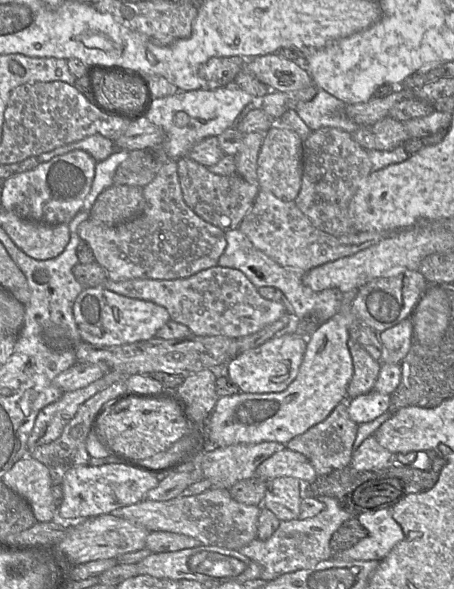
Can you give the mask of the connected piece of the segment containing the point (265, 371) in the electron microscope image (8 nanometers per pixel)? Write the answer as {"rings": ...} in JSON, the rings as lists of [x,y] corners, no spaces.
{"rings":[[[284,332],[230,360],[227,363],[228,377],[243,393],[282,392],[297,377],[306,347],[307,338],[304,335]]]}

